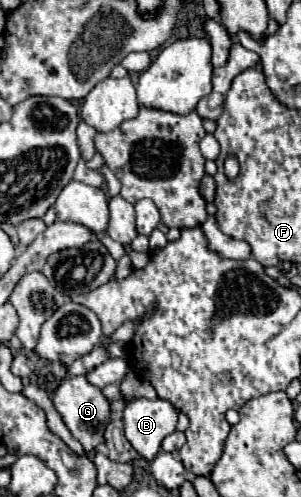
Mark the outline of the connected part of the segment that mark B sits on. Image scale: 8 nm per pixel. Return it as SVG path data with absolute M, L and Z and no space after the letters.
M134 398L126 404L122 416L128 442L148 462L154 460L154 456L158 454L160 442L176 430L176 420L176 408L162 398Z

